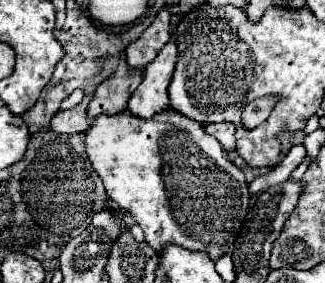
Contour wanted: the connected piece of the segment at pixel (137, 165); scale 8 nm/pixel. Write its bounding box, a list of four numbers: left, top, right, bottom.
[85,108,249,260]

